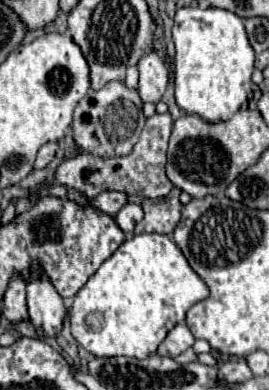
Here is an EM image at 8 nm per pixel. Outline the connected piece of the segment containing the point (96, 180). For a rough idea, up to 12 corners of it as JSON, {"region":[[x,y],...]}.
{"region":[[169,112],[147,118],[127,156],[65,158],[31,190],[67,186],[165,198]]}

